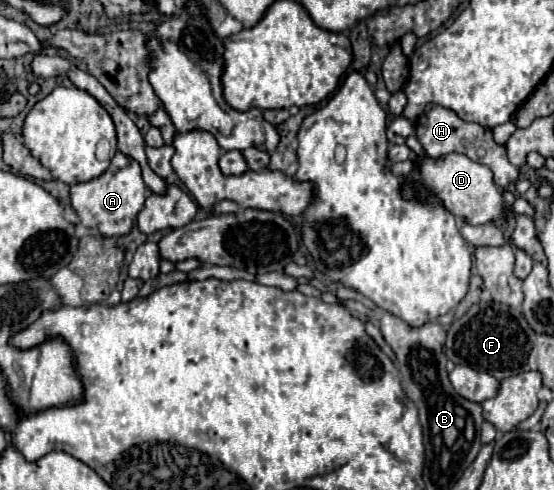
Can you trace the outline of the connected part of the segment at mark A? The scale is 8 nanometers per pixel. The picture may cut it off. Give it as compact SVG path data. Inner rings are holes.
M121 152L115 154L111 160L109 170L83 184L75 184L71 188L71 206L75 208L79 220L87 228L97 228L99 234L105 234L107 238L121 238L127 236L133 230L135 218L141 212L141 206L145 204L145 184L141 178L139 164Z

